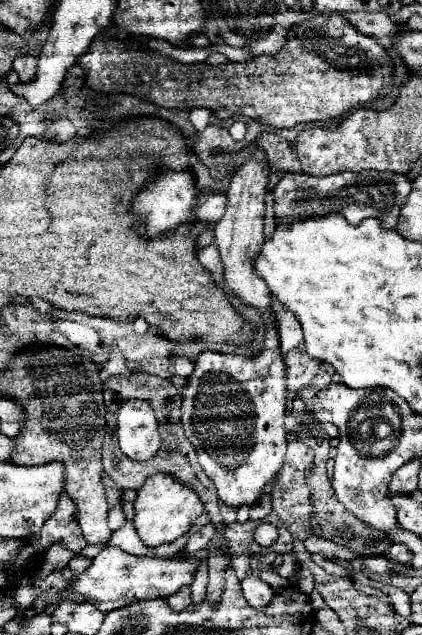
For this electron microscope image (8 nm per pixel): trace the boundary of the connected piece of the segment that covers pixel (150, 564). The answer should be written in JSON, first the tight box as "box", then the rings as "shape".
{"box":[60,547,198,613],"shape":[[[104,547],[94,559],[92,565],[78,577],[74,579],[66,589],[60,591],[60,597],[64,597],[64,593],[74,593],[74,595],[82,595],[86,597],[88,603],[92,603],[94,607],[98,607],[102,613],[110,613],[118,607],[126,607],[132,601],[138,599],[152,599],[152,597],[168,597],[172,593],[176,593],[182,585],[190,585],[194,581],[194,573],[198,569],[198,561],[180,561],[176,557],[134,557],[124,553],[120,547]]]}

